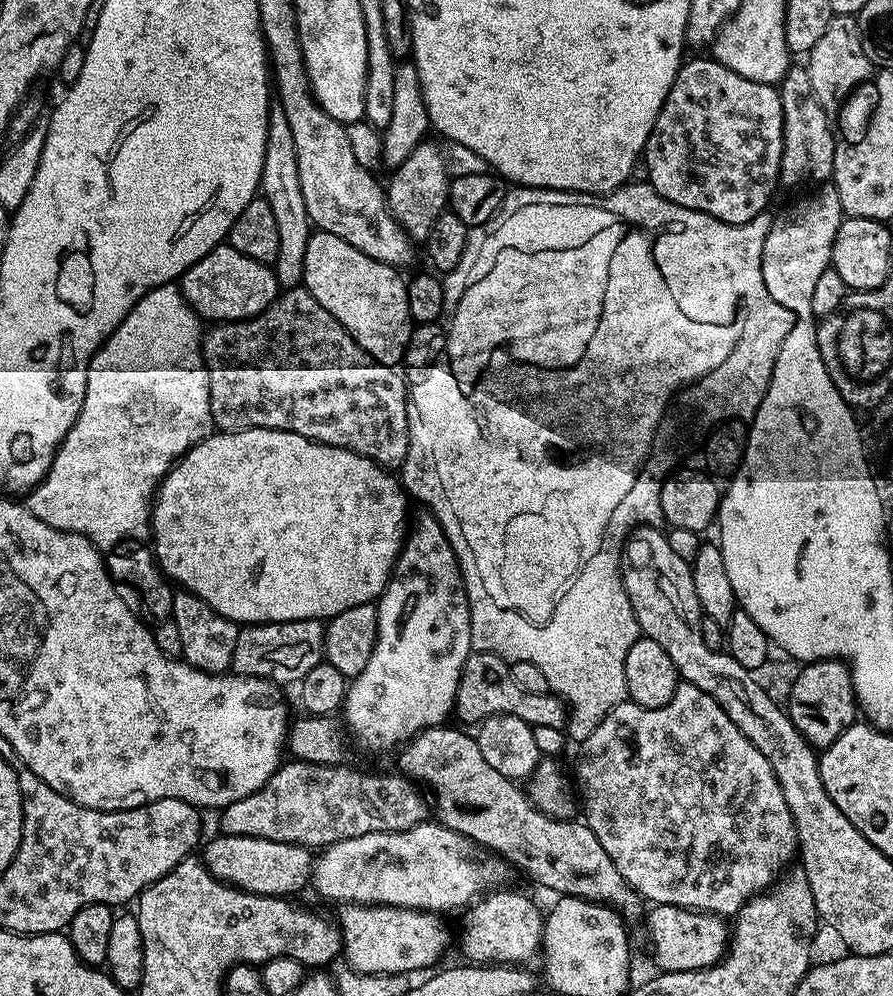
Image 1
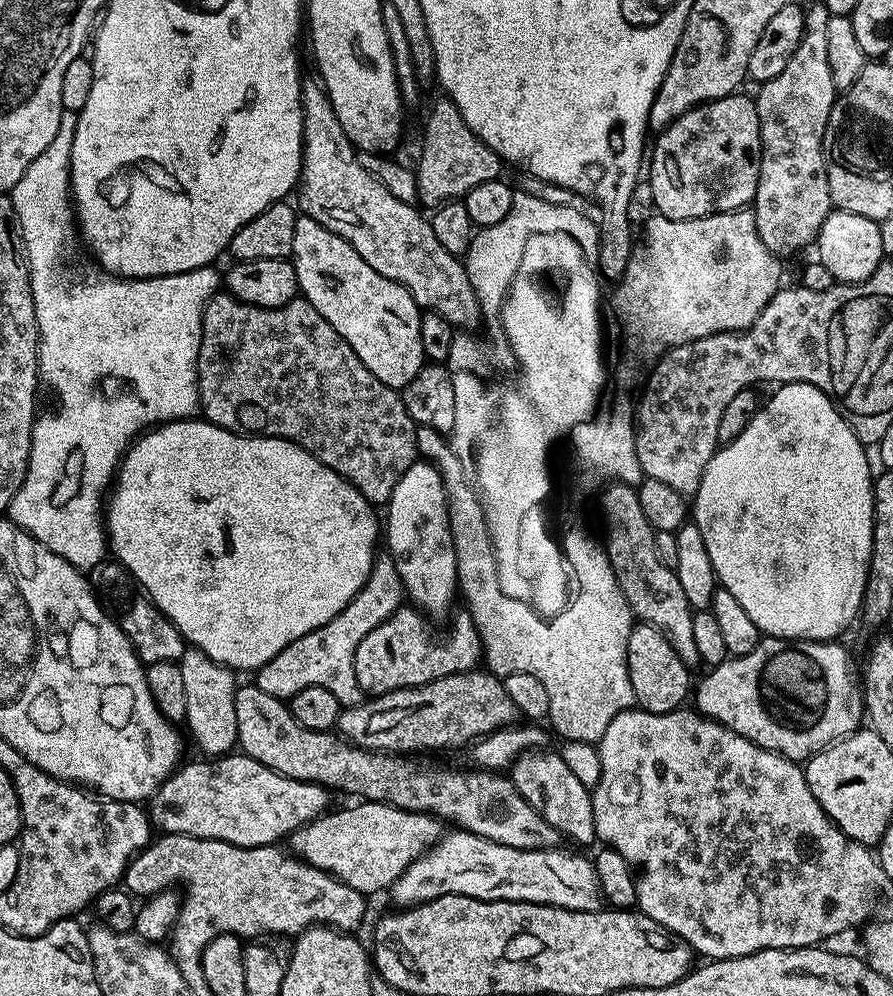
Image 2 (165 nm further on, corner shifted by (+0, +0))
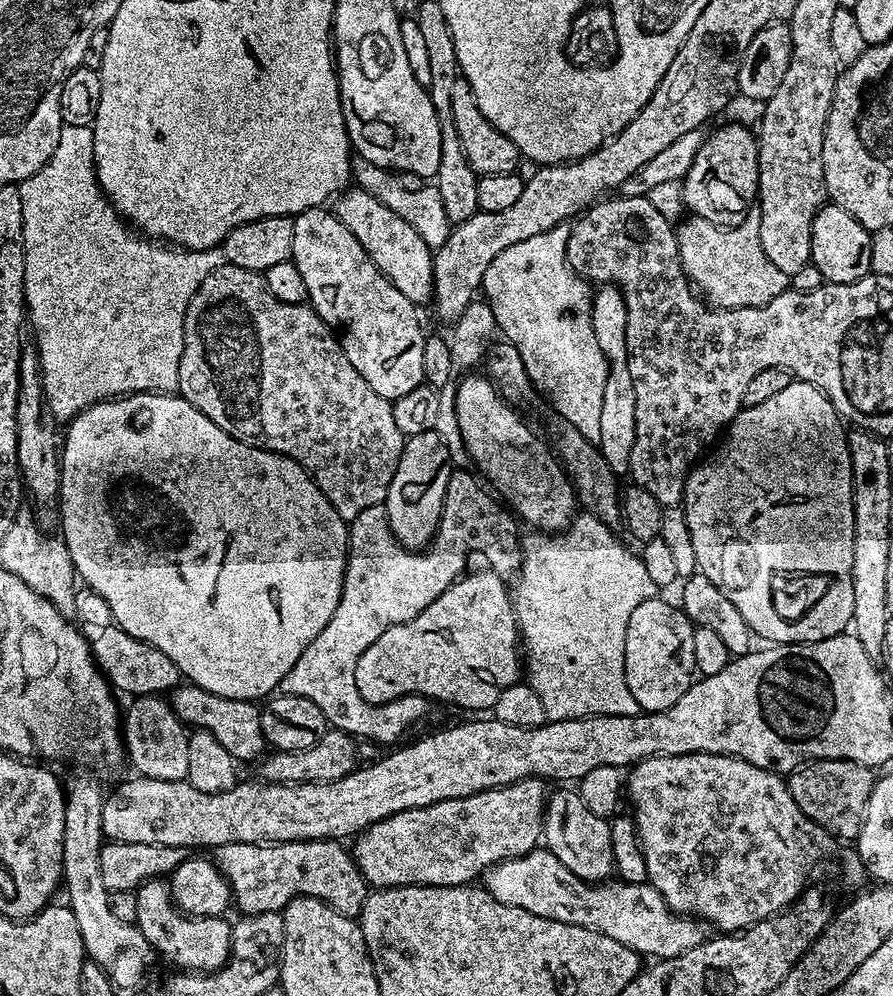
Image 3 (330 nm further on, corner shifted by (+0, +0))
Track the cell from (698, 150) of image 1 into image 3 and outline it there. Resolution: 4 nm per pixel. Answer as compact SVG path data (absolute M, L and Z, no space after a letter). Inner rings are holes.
M724 124L705 135L698 154L682 181L684 206L691 215L701 216L715 224L739 224L742 217L758 200L758 136L744 124Z

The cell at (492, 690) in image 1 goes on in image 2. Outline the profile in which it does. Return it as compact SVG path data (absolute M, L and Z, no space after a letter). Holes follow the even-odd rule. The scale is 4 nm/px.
M473 670L450 674L426 682L417 688L394 690L381 696L372 696L359 704L341 707L335 731L349 744L356 748L365 748L367 752L424 754L420 752L426 751L427 748L456 748L464 743L467 745L482 736L488 736L491 732L497 732L500 728L515 725L517 720L516 707L506 694L503 679L487 670Z

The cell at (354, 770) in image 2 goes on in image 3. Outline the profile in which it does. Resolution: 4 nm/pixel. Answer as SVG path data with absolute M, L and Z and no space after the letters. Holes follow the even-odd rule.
M184 682L171 693L170 703L178 719L185 725L208 730L237 762L255 761L265 755L266 741L262 732L260 708L253 701L210 694L194 683Z

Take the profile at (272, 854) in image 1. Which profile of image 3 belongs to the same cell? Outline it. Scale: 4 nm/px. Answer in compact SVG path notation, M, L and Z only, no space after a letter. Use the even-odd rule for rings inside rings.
M540 778L519 780L501 788L475 792L462 798L443 800L430 806L411 808L374 822L355 837L350 851L364 879L373 889L397 888L407 884L430 886L471 885L481 877L486 868L509 856L521 856L531 852L541 843L544 830L544 806L546 803L545 781Z

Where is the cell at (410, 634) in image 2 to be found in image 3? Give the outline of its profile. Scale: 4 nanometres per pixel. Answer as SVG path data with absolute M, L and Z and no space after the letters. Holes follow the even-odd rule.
M495 570L472 572L455 580L426 610L410 622L390 626L360 656L356 681L362 698L371 704L385 704L403 696L426 696L433 701L445 700L460 708L495 709L506 686L514 686L522 676L522 641L516 627L516 612L512 609L510 588L505 577Z

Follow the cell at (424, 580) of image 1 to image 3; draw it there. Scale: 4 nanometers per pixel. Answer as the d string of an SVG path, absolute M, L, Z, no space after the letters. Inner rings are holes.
M433 430L405 439L402 458L398 462L398 470L390 482L390 490L383 505L388 511L390 530L394 530L398 542L402 542L402 546L409 550L427 549L436 534L444 509L446 482L454 471L453 465L448 465L448 459L448 448Z

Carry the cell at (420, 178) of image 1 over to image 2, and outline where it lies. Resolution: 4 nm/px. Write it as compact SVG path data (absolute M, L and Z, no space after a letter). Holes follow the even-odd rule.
M439 99L433 102L428 112L428 121L422 131L422 162L414 169L416 194L421 205L447 204L474 190L478 182L490 182L501 175L500 155L490 150L490 146L486 146L470 126L466 126L466 118L458 114L458 106L454 106L452 100Z

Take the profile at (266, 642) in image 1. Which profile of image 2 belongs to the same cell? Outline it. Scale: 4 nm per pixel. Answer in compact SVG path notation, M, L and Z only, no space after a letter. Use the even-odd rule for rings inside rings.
M377 555L372 561L372 569L364 589L330 622L290 642L278 655L270 658L270 662L255 669L256 687L271 696L290 698L298 694L298 690L306 690L306 686L322 686L330 690L334 698L338 698L341 706L361 703L362 693L358 686L358 678L354 674L354 658L358 646L362 638L370 634L370 630L389 620L405 600L406 593L391 556Z

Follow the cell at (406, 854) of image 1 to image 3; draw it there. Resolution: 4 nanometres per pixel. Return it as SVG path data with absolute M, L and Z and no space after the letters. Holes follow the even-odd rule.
M537 846L521 856L491 864L482 875L483 887L494 898L530 914L593 928L630 946L643 957L669 960L710 939L707 920L672 911L653 884L589 882L566 868L547 847Z

